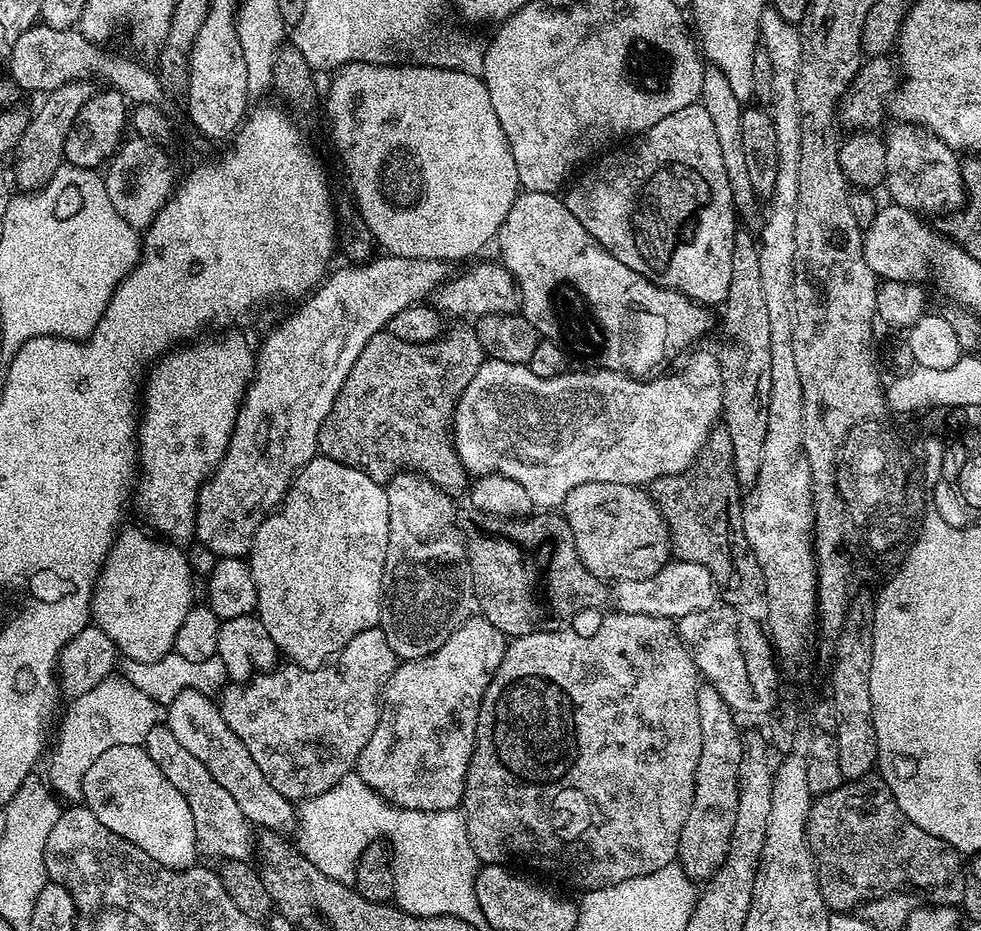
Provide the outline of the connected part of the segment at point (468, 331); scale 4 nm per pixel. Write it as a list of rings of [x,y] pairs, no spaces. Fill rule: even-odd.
[[[460,322],[457,328],[445,331],[437,340],[432,340],[428,344],[415,344],[414,342],[402,342],[402,338],[394,338],[394,334],[390,334],[387,330],[383,330],[374,334],[366,343],[365,349],[362,350],[361,356],[354,362],[350,374],[346,378],[346,382],[342,386],[342,390],[334,398],[334,402],[330,406],[330,414],[326,414],[326,418],[322,422],[322,426],[314,433],[314,441],[318,447],[319,455],[330,458],[339,464],[345,464],[351,468],[357,468],[359,472],[366,472],[369,478],[374,476],[384,476],[384,472],[388,472],[388,468],[396,472],[400,469],[415,470],[417,473],[424,474],[428,468],[428,456],[440,456],[440,472],[444,472],[444,480],[439,480],[435,485],[440,488],[448,497],[458,498],[464,492],[467,493],[470,488],[470,476],[465,472],[460,464],[460,460],[456,456],[456,450],[452,443],[452,433],[450,424],[452,413],[456,411],[456,404],[460,401],[461,396],[473,387],[476,375],[480,373],[480,368],[484,365],[486,359],[484,355],[484,347],[480,344],[480,339],[476,333],[475,327]]]

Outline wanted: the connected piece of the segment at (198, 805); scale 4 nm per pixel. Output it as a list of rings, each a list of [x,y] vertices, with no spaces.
[[[164,756],[164,760],[152,760],[154,766],[162,770],[162,774],[170,780],[175,788],[186,798],[190,806],[190,814],[194,814],[194,830],[196,846],[201,853],[213,856],[216,862],[223,860],[245,860],[253,855],[254,840],[251,836],[250,823],[231,798],[229,791],[220,786],[211,777],[210,771],[197,758],[192,760],[192,768],[180,760],[180,756]]]

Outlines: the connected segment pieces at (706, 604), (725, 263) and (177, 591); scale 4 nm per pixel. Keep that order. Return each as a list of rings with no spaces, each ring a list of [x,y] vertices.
[[[673,559],[665,564],[662,570],[658,570],[658,574],[650,578],[627,581],[626,588],[628,588],[627,611],[647,616],[661,616],[671,621],[684,615],[710,611],[718,604],[716,599],[718,585],[713,580],[710,570],[706,570],[706,566],[698,566],[685,560]]]
[[[697,102],[682,110],[674,110],[674,114],[662,118],[662,122],[648,129],[648,133],[650,133],[650,144],[646,144],[646,148],[650,150],[646,154],[652,154],[658,162],[656,168],[646,178],[642,178],[642,182],[638,182],[628,214],[630,234],[626,216],[592,214],[592,179],[587,174],[580,176],[580,185],[566,196],[567,206],[589,232],[593,241],[631,270],[648,277],[659,287],[671,288],[681,292],[683,296],[689,296],[697,304],[723,305],[730,290],[738,212],[732,202],[732,191],[726,178],[726,166],[722,162],[722,146],[718,142],[718,133],[714,131],[714,121],[710,119],[710,114],[704,109],[704,105]]]
[[[123,527],[115,535],[97,576],[90,605],[91,619],[96,621],[97,627],[115,642],[117,651],[125,659],[140,662],[161,660],[173,649],[175,636],[194,602],[190,564],[185,554],[178,549],[181,547],[156,540],[152,540],[136,528]]]

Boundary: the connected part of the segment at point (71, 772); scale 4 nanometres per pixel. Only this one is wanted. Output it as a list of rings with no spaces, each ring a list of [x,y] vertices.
[[[116,674],[108,676],[98,686],[84,691],[69,704],[71,705],[64,716],[46,780],[61,799],[64,797],[69,803],[76,804],[83,799],[81,782],[84,780],[84,771],[114,746],[143,745],[150,730],[165,721],[165,707],[147,698],[142,690]]]

